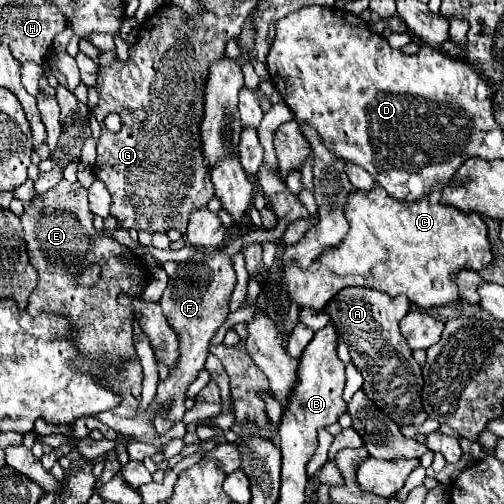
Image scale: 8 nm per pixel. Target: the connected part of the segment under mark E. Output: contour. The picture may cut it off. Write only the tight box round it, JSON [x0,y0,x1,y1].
[21,180,149,418]

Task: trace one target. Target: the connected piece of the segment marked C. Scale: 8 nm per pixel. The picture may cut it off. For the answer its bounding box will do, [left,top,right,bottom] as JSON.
[281,184,493,310]

